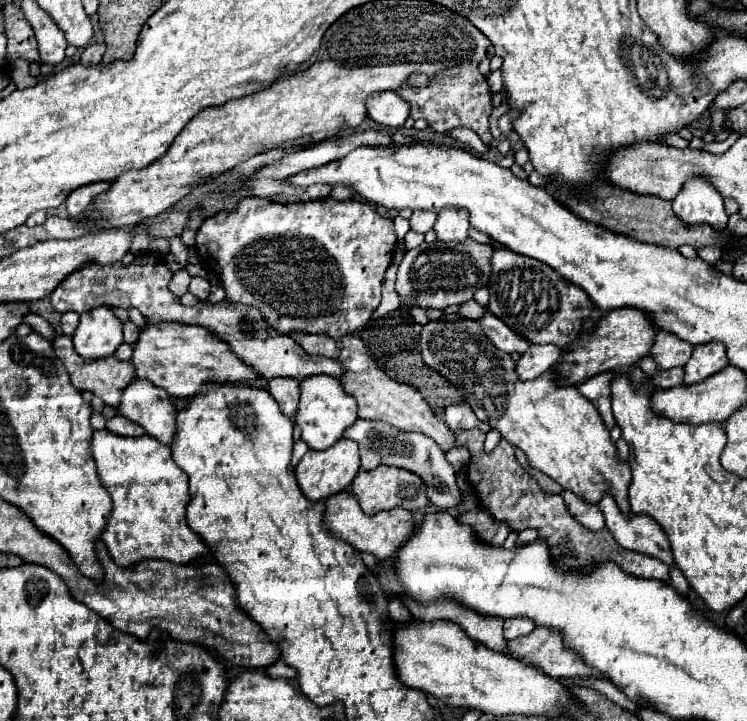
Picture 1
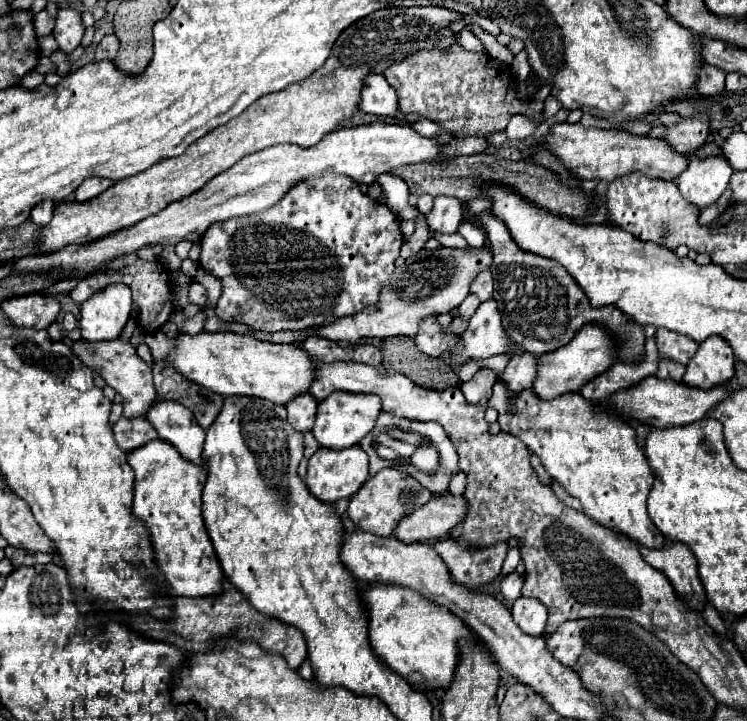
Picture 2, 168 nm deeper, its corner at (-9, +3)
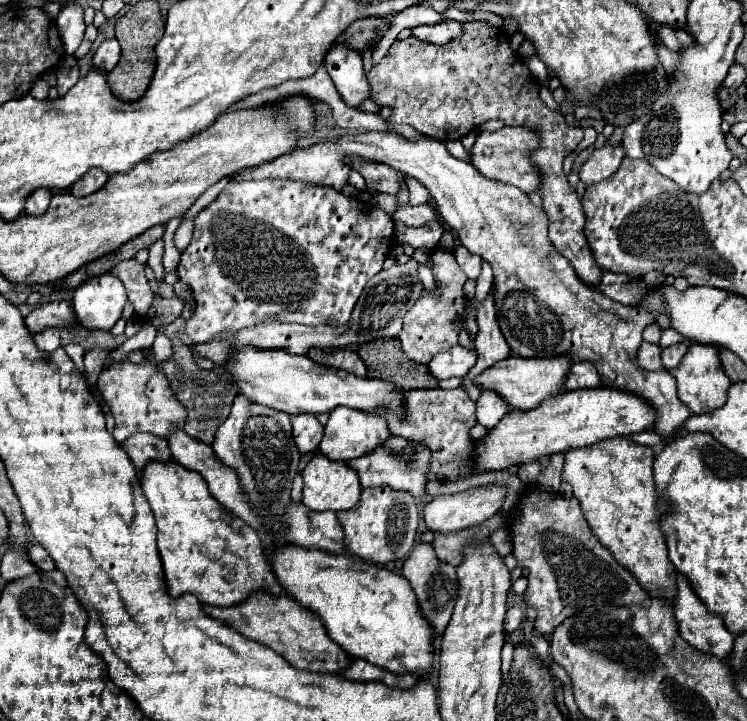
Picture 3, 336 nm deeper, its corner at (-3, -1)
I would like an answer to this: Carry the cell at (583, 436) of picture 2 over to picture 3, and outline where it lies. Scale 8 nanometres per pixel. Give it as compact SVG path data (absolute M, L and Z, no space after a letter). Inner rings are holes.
M611 438L603 440L599 444L587 446L587 448L573 448L565 452L565 468L563 468L563 480L573 486L575 498L583 506L583 514L593 530L593 534L599 538L599 542L615 554L615 560L623 564L627 570L633 572L635 580L641 584L643 590L647 590L651 596L665 596L669 600L675 600L677 596L677 570L667 558L667 542L663 540L663 532L659 532L659 494L655 492L655 480L653 480L653 460L655 450L647 446L639 446L629 438Z

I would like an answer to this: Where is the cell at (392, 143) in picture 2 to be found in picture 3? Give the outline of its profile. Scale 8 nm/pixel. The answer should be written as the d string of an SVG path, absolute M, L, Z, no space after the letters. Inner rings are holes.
M375 130L357 136L349 134L305 150L297 148L257 168L247 168L239 172L233 182L291 178L341 190L351 172L343 158L353 154L383 162L397 172L419 180L429 190L437 214L451 230L457 232L461 244L491 264L495 274L493 284L499 326L509 348L513 348L517 356L555 358L567 354L573 362L601 356L601 370L597 372L607 388L631 392L651 404L655 410L653 432L659 432L659 436L669 442L679 430L683 430L683 420L691 418L691 412L677 398L673 376L669 372L641 370L635 360L635 352L643 342L641 334L655 322L655 316L609 300L599 290L583 284L575 276L571 264L567 264L547 238L547 218L543 216L543 210L537 208L519 188L483 178L469 162L453 158L441 140L421 138L411 142L399 134ZM619 344L629 344L629 354L611 354Z

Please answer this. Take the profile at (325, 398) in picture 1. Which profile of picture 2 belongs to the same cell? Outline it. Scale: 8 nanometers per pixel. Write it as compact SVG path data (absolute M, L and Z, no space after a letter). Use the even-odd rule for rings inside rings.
M331 392L327 400L319 400L313 436L317 442L331 450L343 450L353 444L359 444L363 436L367 436L381 412L381 400L373 394L351 394L351 392Z

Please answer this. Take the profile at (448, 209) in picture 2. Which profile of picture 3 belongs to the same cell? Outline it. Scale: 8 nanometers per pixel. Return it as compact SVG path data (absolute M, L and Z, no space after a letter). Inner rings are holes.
M397 204L395 212L393 212L393 222L403 224L403 226L423 226L425 222L437 220L435 210L429 204L421 204L421 206L411 206L411 204Z

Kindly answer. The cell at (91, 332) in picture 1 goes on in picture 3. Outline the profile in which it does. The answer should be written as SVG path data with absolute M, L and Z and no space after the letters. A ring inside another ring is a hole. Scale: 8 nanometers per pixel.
M111 272L95 276L75 288L73 308L77 320L87 330L111 330L113 324L121 318L127 294L123 282Z

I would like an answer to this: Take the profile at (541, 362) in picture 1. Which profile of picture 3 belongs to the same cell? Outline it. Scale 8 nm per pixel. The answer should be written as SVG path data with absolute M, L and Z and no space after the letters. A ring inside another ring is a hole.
M483 392L477 400L477 422L485 428L493 428L505 414L509 406L495 392Z

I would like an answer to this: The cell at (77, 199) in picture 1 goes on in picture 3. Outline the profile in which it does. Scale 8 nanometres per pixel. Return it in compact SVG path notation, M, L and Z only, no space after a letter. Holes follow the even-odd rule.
M91 168L91 172L87 172L87 176L83 176L83 180L79 180L79 184L71 186L71 194L77 198L89 196L89 194L97 192L99 188L103 188L107 178L109 178L107 172L99 172L99 168Z

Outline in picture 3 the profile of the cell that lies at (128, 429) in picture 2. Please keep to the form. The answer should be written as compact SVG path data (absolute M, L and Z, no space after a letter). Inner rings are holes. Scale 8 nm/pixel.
M133 434L131 440L123 444L123 450L131 456L131 462L137 468L137 472L143 472L143 464L147 464L147 460L163 462L171 458L167 442L151 434Z

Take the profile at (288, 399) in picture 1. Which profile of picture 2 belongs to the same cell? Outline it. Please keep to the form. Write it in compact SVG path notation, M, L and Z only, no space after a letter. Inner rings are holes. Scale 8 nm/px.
M309 392L295 396L293 400L289 400L289 404L285 404L285 408L287 408L287 414L289 414L289 422L293 424L295 430L305 432L305 430L313 428L317 400Z

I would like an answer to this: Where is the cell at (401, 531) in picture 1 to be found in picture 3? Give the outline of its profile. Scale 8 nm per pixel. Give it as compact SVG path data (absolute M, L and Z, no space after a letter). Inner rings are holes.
M499 484L477 486L477 488L469 488L465 492L459 492L459 494L449 494L449 496L437 496L425 506L423 518L425 518L427 528L439 530L439 532L455 532L455 530L479 526L481 522L485 522L487 518L495 516L501 510L505 496L507 496L507 488L499 486Z

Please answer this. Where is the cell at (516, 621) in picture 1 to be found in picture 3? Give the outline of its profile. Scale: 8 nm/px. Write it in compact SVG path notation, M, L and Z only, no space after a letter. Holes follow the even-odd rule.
M519 606L509 608L509 610L507 610L507 616L505 616L505 626L503 626L505 634L515 632L515 630L523 624L523 620L525 620L525 612L523 612L523 608L519 608Z

